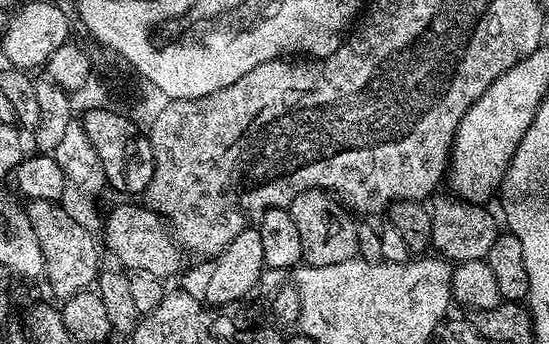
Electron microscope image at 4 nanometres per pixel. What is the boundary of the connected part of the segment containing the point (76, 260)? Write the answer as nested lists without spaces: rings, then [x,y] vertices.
[[[34,199],[27,210],[31,229],[35,229],[35,237],[39,237],[39,249],[43,249],[44,278],[49,279],[49,287],[58,295],[58,300],[64,301],[75,293],[90,290],[98,282],[99,243],[93,240],[96,239],[94,232],[83,229],[57,201]]]

